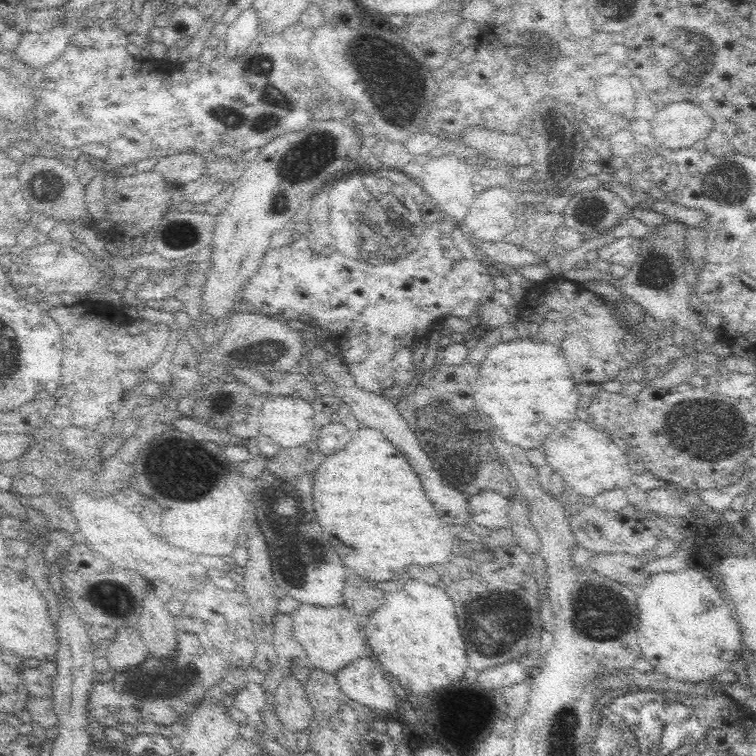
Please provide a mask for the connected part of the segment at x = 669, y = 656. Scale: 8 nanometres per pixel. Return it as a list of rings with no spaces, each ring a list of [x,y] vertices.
[[[698,562],[689,564],[678,572],[660,572],[636,591],[638,600],[638,642],[642,657],[666,676],[685,676],[690,680],[712,678],[720,671],[730,670],[730,663],[742,658],[741,629],[733,607],[724,591],[716,588],[708,570]]]

